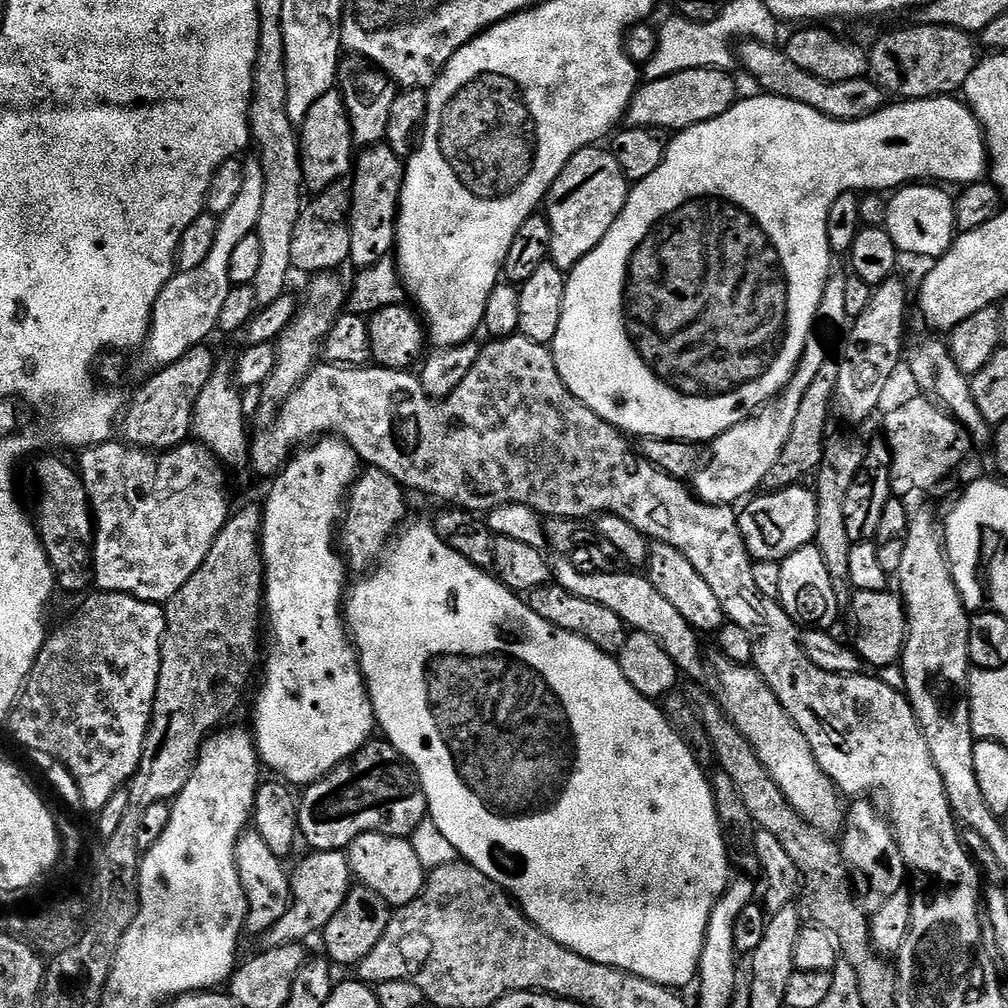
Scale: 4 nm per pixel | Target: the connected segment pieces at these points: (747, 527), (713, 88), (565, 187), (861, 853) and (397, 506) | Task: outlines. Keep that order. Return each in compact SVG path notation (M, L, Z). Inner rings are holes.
M808 486L778 488L764 494L768 496L757 495L739 509L738 519L742 538L753 561L779 562L786 559L791 552L809 547L815 541L818 530L818 502L815 491L811 487L804 487Z
M700 68L682 70L670 77L641 83L628 107L627 123L633 128L659 128L675 134L690 126L710 122L726 114L726 110L730 110L738 99L736 84L730 77L722 69Z
M604 146L583 148L582 151L574 153L568 165L562 170L562 174L558 174L558 178L552 184L546 197L546 208L548 204L546 215L550 222L550 250L548 255L550 263L558 266L565 274L571 272L574 266L578 266L578 262L582 262L582 258L586 258L586 254L594 251L598 242L602 242L602 238L606 238L610 226L614 226L618 214L623 210L625 202L628 201L630 181L622 174L622 170L616 159L613 158L611 151L607 147L600 147Z
M871 802L849 803L842 829L843 836L842 851L851 869L850 880L854 885L855 895L862 901L865 909L874 910L882 906L886 898L890 898L895 892L905 887L906 865L900 848L896 845L896 836L892 832L892 825L881 815L875 804Z
M368 466L357 475L348 489L346 507L342 512L342 523L338 528L338 548L344 557L345 565L351 571L353 568L354 571L360 572L356 574L367 573L381 559L390 538L397 535L396 523L404 516L404 496L406 492L400 487L400 483L382 470Z

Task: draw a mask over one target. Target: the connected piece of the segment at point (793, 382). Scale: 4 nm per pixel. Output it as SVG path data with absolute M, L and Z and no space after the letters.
M836 275L828 277L828 285L824 288L822 302L818 306L815 329L802 350L802 358L788 385L779 396L772 397L757 415L726 430L717 440L711 441L712 457L709 460L707 457L701 463L700 469L690 480L692 491L702 502L736 506L747 501L757 491L755 488L759 489L763 485L766 474L770 474L770 469L774 467L774 462L778 462L790 438L790 430L794 430L794 418L798 418L798 406L802 406L802 398L805 397L810 382L814 382L818 370L822 370L822 366L829 363L828 343L836 335L841 335L842 329L850 320L845 305L846 279L843 275Z

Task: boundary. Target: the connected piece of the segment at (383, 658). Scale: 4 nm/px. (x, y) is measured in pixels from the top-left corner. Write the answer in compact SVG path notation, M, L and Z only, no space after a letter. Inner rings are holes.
M420 520L403 532L404 529L387 545L379 563L363 578L357 579L360 581L353 588L351 585L347 589L342 611L348 634L352 637L356 650L356 657L360 659L360 673L364 676L364 685L368 688L368 697L376 715L379 731L384 731L381 732L383 739L400 751L419 776L420 784L428 799L428 816L438 826L438 830L442 830L442 834L450 841L450 846L454 846L457 857L463 858L478 870L482 870L482 874L486 874L486 878L493 880L499 888L503 888L518 905L524 917L531 924L538 925L547 936L554 938L554 942L574 950L574 954L582 954L582 958L590 958L599 964L629 972L643 980L661 984L663 988L684 990L680 988L686 987L691 980L693 983L700 970L702 942L706 938L706 922L710 922L710 910L714 910L718 898L728 889L730 883L730 875L728 876L730 861L724 841L724 831L720 829L716 803L712 797L712 785L705 769L700 768L683 735L672 728L671 722L664 714L663 707L659 703L648 700L642 694L638 694L638 690L634 690L634 686L630 686L630 682L626 682L626 674L622 674L620 661L615 655L598 650L598 646L586 642L586 638L578 638L558 626L550 626L550 622L546 622L546 618L538 618L538 614L534 614L534 610L530 610L527 602L521 599L517 593L510 591L505 584L501 584L491 571L476 568L470 562L466 562L466 558L462 558L462 554L458 554L453 548L446 546L446 542L442 542L442 538L438 538L435 527L429 521L427 524L426 521Z

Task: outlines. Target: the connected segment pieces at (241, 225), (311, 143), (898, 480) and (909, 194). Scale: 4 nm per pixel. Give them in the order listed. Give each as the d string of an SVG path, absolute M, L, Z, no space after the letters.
M259 159L244 160L244 177L242 190L238 199L232 203L230 210L219 217L218 238L214 238L214 247L210 258L198 266L198 270L189 272L177 271L172 281L158 294L158 302L152 307L152 326L148 329L146 349L153 365L163 366L182 358L186 350L205 343L211 332L217 331L218 313L226 303L226 294L234 286L230 282L230 257L242 242L242 238L253 235L262 215L262 190L265 189L264 171Z
M333 90L322 94L314 106L310 106L310 114L306 114L304 123L299 125L300 168L304 171L304 183L313 193L322 191L335 180L343 180L354 168L354 145L350 118L340 97L339 91Z
M919 399L908 400L884 416L883 435L892 451L892 490L900 498L942 483L967 458L968 448L973 447L968 431L954 417L931 399Z
M913 182L891 193L884 227L894 238L897 253L908 256L944 256L958 233L954 222L954 200L940 186L928 182Z

